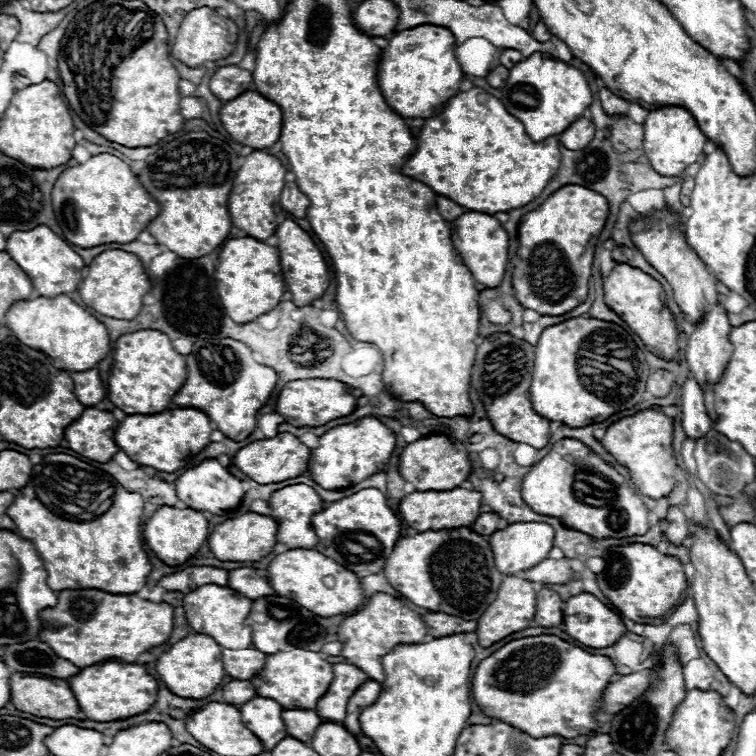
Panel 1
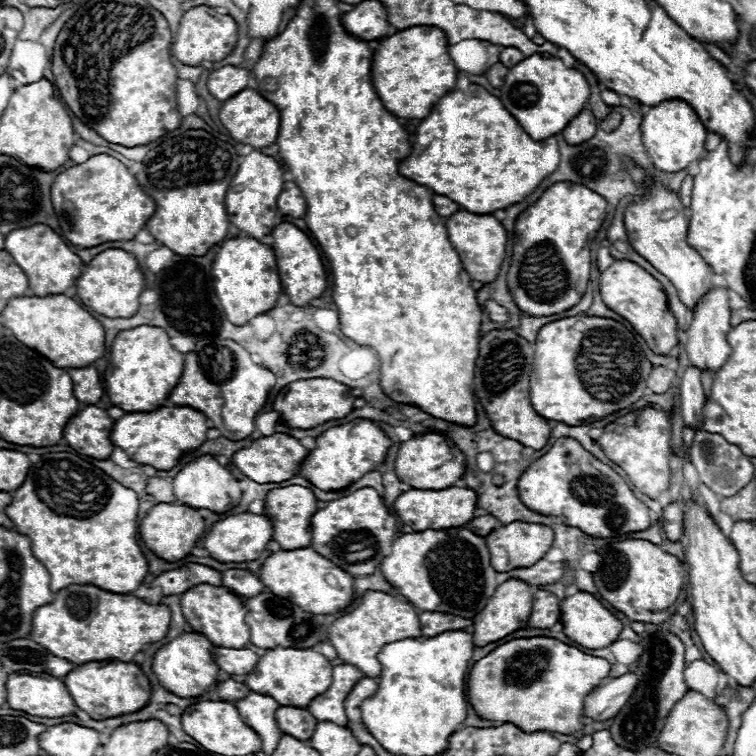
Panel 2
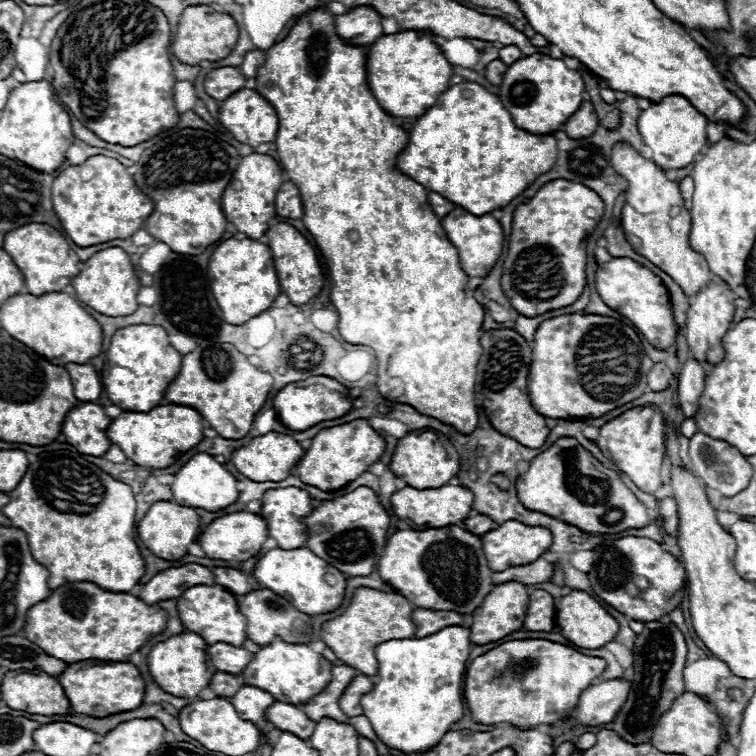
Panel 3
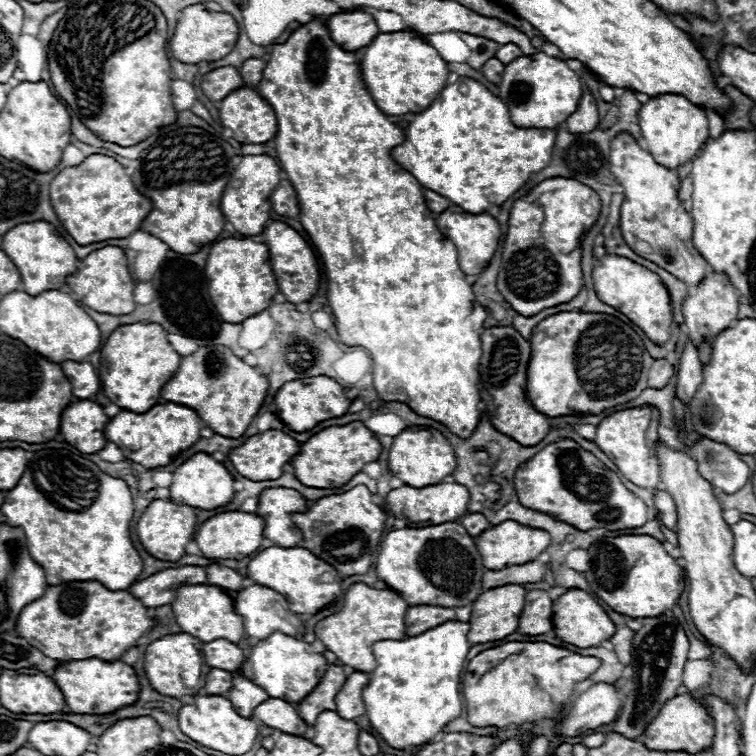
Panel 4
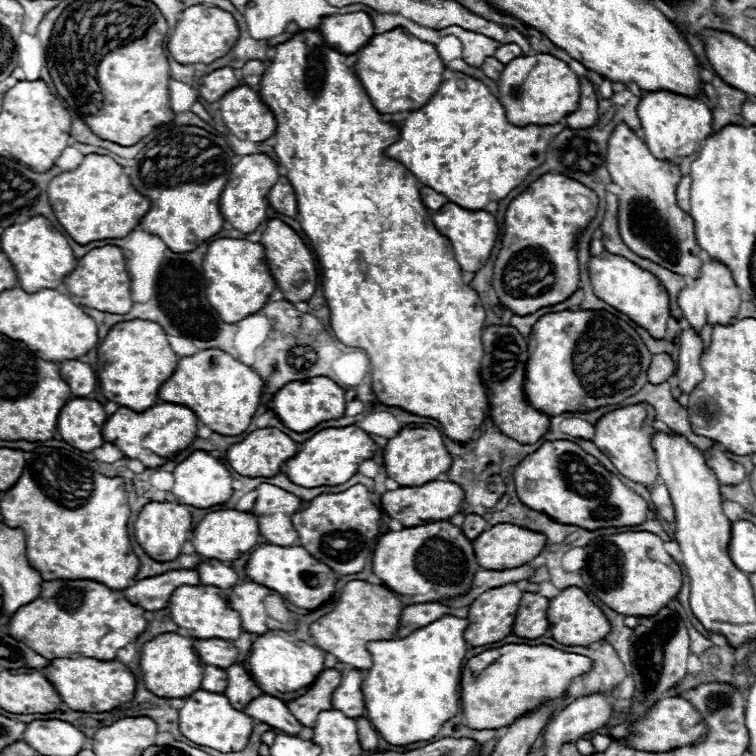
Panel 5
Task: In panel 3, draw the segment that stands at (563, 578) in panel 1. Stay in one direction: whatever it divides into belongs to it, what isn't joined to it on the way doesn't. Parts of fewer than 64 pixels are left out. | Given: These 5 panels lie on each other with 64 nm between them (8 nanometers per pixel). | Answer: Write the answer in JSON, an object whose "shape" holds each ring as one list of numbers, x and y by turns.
{"shape":[[538,558,532,564,526,566,510,566,502,572,492,572,492,584,504,584,504,582,520,582,520,584,540,584,548,582,554,574,554,564]]}

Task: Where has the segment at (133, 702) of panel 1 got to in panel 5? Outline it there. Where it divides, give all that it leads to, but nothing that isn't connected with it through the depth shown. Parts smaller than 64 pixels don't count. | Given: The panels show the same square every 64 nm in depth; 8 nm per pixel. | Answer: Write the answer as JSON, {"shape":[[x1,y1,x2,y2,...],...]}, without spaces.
{"shape":[[56,658,44,668,42,676,58,690,64,704,70,708,80,708,80,712,108,712,108,708,118,708,134,698,136,678,118,660,96,660,96,658]]}

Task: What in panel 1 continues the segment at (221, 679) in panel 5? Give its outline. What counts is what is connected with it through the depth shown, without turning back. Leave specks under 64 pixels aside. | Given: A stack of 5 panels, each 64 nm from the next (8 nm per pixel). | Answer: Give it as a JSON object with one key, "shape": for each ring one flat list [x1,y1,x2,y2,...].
{"shape":[[232,680,232,682,224,684,222,690,218,689,216,692,220,692,220,698,222,698,222,700,212,700,212,702,228,702,228,704,236,704,236,706,240,706,240,704,244,704,244,702,248,702,250,698,256,696,254,686,252,686,250,680]]}

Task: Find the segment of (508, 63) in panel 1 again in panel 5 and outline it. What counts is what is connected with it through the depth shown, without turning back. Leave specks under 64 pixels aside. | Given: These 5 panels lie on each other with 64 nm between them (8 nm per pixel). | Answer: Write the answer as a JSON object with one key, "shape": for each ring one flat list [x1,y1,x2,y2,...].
{"shape":[[502,44,502,46,494,52,494,56,496,56,496,60,500,60,502,64,508,64,510,60,522,56,522,50,520,50,520,46,516,46,516,44]]}

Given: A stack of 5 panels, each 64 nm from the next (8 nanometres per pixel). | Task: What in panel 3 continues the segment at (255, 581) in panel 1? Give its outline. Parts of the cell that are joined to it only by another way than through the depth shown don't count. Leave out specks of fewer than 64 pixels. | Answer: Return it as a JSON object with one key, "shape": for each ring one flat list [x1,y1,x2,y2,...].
{"shape":[[212,568,212,574,214,574,214,584,228,588,232,594,246,594,258,588,258,584,250,584,244,572,234,568]]}

